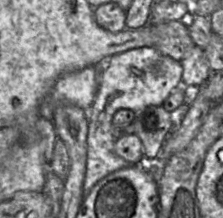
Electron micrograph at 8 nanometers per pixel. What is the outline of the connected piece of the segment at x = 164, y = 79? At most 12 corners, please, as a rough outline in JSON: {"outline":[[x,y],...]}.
{"outline":[[153,47],[111,56],[88,110],[85,195],[128,166],[114,149],[119,109],[160,106],[179,61]]}

